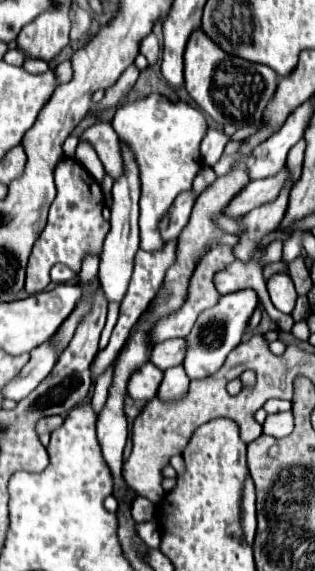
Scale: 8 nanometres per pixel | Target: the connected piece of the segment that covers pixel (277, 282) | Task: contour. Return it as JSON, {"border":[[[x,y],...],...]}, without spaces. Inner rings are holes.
{"border":[[[277,273],[267,281],[267,291],[271,295],[273,305],[283,311],[283,313],[291,313],[297,301],[297,291],[293,287],[293,281],[289,275],[285,273]]]}

